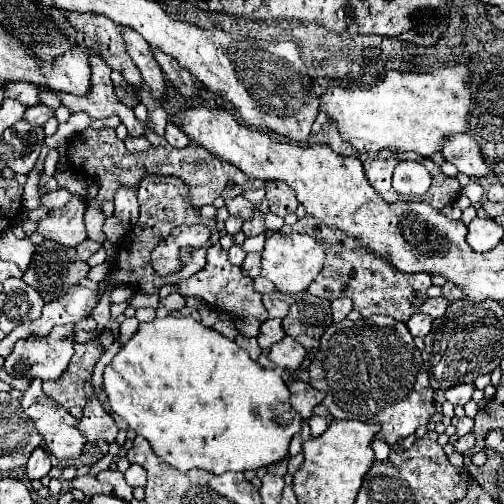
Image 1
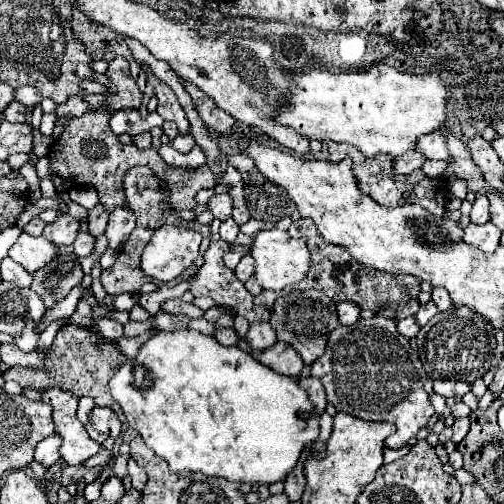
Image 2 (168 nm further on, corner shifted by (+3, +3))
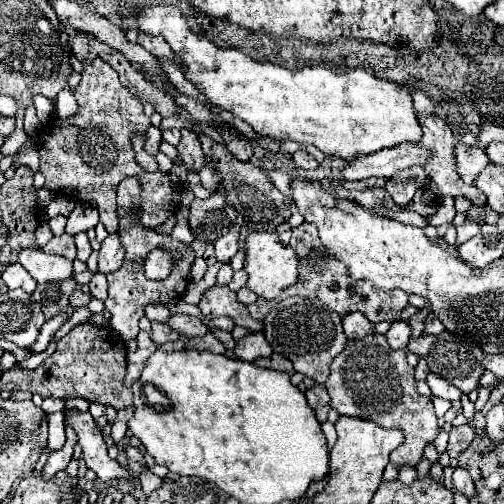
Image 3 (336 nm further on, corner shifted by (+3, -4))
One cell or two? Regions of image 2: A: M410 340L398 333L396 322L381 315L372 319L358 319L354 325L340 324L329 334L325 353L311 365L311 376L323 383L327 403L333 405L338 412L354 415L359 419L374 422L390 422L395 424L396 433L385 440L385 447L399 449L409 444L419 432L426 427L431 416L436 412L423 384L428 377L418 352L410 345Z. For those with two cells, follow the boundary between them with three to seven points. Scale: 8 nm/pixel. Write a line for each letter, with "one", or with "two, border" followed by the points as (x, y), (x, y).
A: one

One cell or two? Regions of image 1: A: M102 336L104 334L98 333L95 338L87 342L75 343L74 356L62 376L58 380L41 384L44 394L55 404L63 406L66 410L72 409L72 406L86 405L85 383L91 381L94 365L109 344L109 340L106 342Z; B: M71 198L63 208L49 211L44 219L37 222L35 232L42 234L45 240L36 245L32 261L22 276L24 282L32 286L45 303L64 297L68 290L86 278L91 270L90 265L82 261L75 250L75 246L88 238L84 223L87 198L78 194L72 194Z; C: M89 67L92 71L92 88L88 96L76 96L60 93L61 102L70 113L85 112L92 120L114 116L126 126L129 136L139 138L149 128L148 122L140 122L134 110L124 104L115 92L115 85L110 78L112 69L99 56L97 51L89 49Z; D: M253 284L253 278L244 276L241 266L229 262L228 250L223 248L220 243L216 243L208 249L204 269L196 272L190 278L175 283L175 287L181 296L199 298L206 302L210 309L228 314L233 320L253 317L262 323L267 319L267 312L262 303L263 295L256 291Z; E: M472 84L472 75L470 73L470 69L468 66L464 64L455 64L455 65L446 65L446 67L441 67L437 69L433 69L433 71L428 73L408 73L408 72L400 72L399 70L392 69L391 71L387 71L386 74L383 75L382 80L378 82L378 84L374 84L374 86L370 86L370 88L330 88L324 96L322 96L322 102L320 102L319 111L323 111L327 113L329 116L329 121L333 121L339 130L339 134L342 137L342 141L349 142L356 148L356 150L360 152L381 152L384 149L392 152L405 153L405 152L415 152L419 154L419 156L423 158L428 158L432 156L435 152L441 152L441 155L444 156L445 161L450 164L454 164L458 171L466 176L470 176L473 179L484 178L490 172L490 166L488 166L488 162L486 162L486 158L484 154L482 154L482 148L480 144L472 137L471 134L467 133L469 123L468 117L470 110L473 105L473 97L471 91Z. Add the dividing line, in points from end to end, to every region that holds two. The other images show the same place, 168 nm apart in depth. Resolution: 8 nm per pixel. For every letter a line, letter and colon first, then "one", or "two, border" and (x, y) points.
A: one
B: two, border (45, 239), (51, 239), (63, 245), (74, 247)
C: one
D: one
E: two, border (466, 133), (451, 134), (443, 142), (441, 151)

